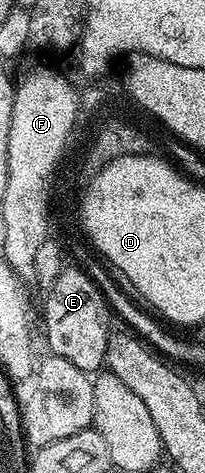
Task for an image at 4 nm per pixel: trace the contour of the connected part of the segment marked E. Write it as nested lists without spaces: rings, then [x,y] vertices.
[[[67,266],[63,268],[60,278],[52,282],[50,288],[45,289],[46,301],[42,304],[42,316],[40,312],[40,328],[46,331],[46,344],[49,355],[65,358],[66,361],[72,362],[72,366],[80,366],[80,370],[94,374],[99,371],[106,363],[106,351],[108,342],[112,335],[110,328],[110,316],[112,320],[112,309],[106,303],[104,294],[96,286],[96,282],[81,267],[73,268]]]

